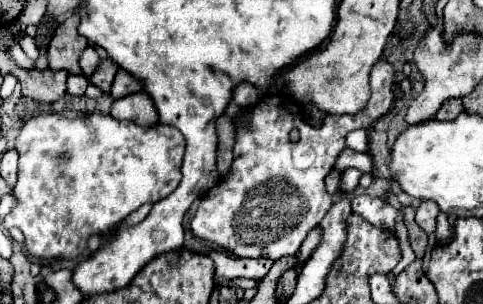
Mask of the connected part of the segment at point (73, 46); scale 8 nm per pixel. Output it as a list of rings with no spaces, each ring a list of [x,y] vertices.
[[[68,16],[54,32],[48,48],[48,64],[52,70],[66,70],[70,74],[82,74],[78,58],[88,46],[88,40],[78,34],[78,16]]]

